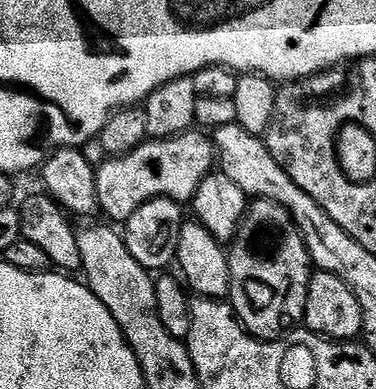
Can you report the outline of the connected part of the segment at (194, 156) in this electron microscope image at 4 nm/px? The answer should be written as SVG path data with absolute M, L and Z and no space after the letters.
M189 130L181 136L172 136L169 140L153 140L151 138L145 140L142 146L135 148L126 156L114 156L103 161L104 165L96 168L96 185L98 186L98 198L96 203L101 213L105 212L112 220L123 222L130 218L130 214L134 214L134 210L138 210L138 206L142 206L146 202L150 202L154 198L170 198L177 200L182 206L187 205L194 197L198 186L202 186L202 182L206 177L211 176L218 164L216 154L216 145L203 131Z

